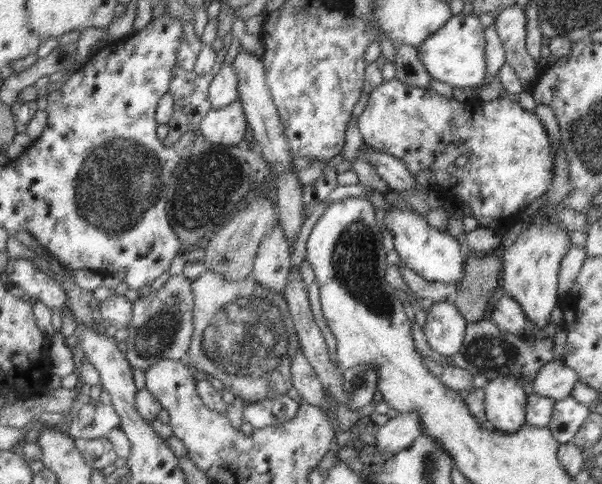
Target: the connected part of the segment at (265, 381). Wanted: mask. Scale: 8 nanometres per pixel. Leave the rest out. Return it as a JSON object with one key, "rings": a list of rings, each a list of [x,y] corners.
{"rings":[[[211,270],[202,272],[201,276],[192,281],[191,286],[195,299],[193,313],[195,330],[188,355],[184,358],[185,364],[190,369],[210,373],[224,382],[221,396],[226,404],[233,403],[235,399],[242,400],[244,404],[250,401],[259,402],[274,398],[275,395],[284,395],[288,389],[292,389],[290,362],[302,346],[283,294],[272,293],[252,277],[234,282]]]}

